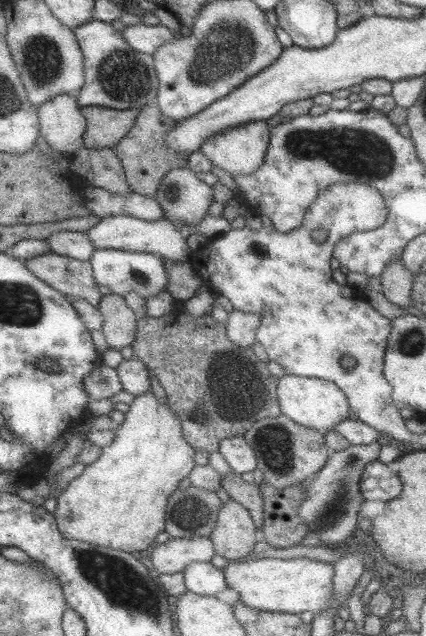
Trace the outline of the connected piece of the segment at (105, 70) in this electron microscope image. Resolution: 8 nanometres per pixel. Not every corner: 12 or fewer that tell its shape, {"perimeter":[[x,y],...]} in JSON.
{"perimeter":[[111,23],[76,27],[85,85],[78,105],[156,103],[153,55]]}

